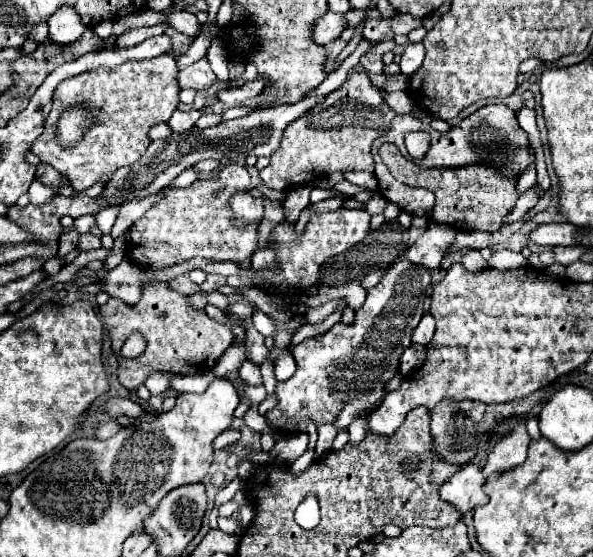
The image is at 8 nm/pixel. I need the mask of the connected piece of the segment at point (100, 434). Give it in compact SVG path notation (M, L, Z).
M114 420L101 422L97 428L95 437L101 440L108 439L121 431L121 426Z

